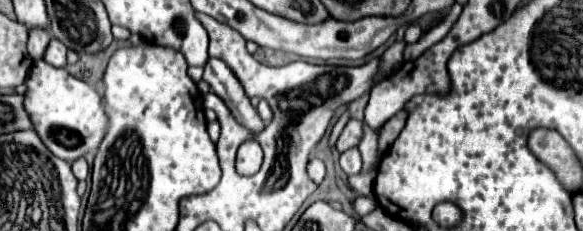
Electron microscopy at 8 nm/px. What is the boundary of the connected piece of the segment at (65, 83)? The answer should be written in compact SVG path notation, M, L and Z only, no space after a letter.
M45 60L31 66L25 84L25 108L33 118L35 132L57 158L75 162L77 158L99 148L101 140L105 138L109 118L105 114L103 96L93 86L71 76L65 68L49 66Z

